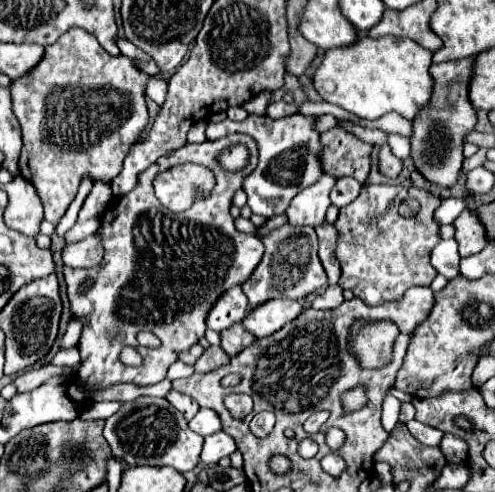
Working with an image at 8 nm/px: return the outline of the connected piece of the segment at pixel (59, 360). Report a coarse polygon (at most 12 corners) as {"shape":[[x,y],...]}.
{"shape":[[77,347],[65,349],[49,361],[49,365],[81,365]]}

